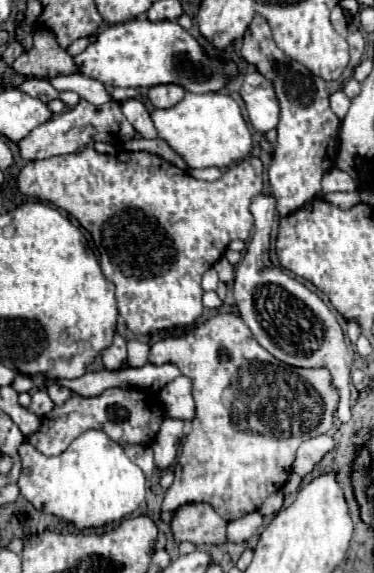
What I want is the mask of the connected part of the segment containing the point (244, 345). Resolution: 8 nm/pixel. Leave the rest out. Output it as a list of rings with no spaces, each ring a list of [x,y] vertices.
[[[217,313],[201,325],[189,327],[181,333],[169,333],[151,345],[149,363],[173,363],[185,377],[193,381],[195,417],[191,433],[181,445],[181,455],[175,467],[175,479],[167,489],[163,501],[163,521],[169,521],[173,511],[185,503],[205,501],[225,517],[235,521],[245,513],[257,511],[267,495],[279,491],[293,465],[293,457],[301,441],[323,435],[333,427],[333,409],[337,405],[337,391],[331,387],[327,369],[297,369],[281,363],[265,351],[245,321],[237,313]]]

